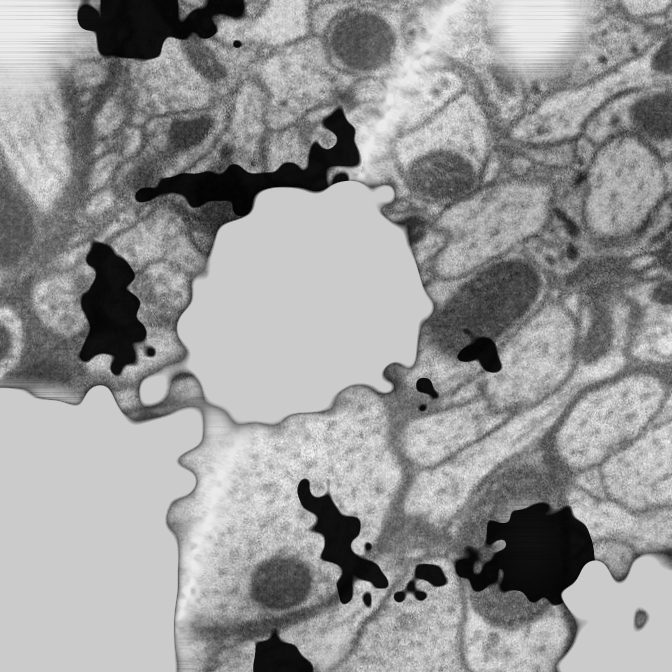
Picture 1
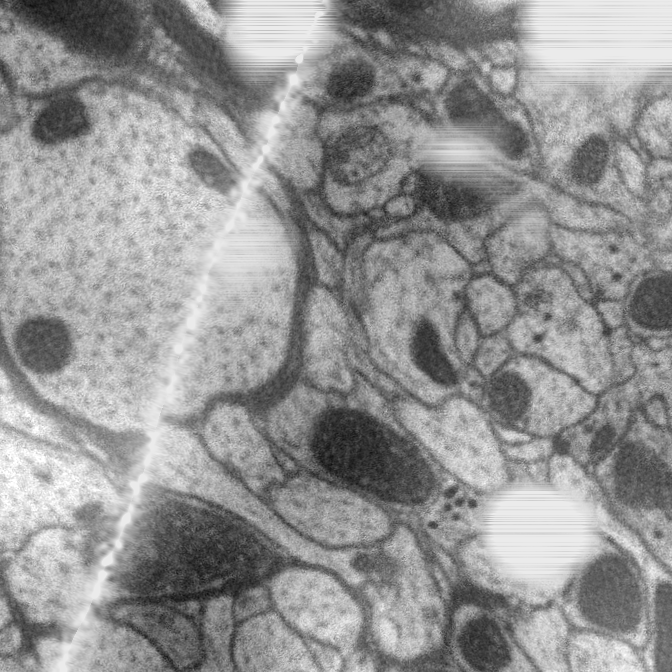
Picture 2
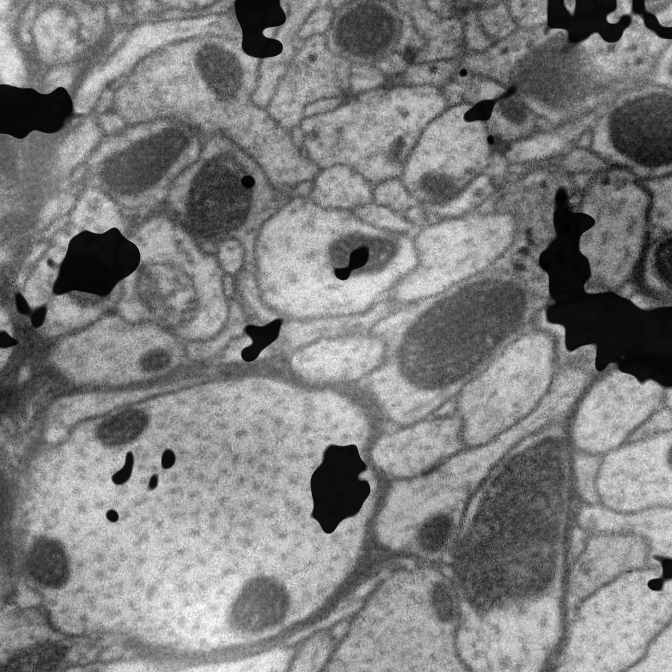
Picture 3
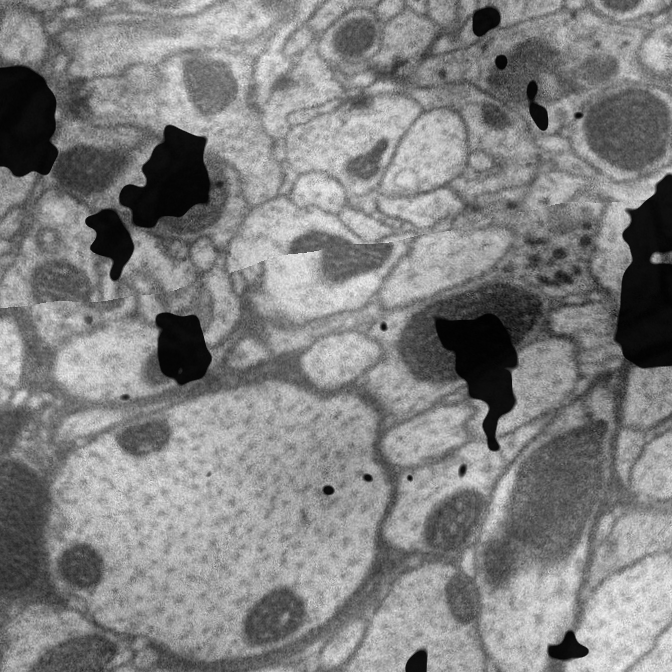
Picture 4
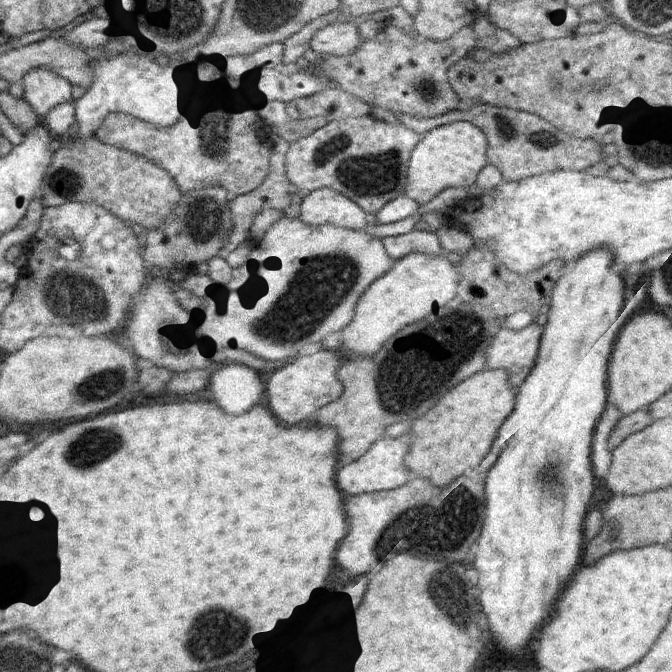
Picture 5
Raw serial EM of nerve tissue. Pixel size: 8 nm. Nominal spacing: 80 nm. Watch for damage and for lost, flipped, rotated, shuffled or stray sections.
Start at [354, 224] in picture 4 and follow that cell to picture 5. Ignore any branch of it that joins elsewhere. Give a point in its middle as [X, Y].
[416, 242]

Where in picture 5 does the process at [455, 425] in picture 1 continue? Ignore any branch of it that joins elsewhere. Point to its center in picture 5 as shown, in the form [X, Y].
[382, 469]

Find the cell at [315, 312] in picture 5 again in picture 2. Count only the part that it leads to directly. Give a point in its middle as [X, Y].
[410, 287]

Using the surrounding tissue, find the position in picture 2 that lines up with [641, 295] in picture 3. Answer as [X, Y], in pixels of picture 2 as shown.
[436, 598]

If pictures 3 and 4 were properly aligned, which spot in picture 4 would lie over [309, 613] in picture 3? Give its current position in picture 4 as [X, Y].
[332, 616]

